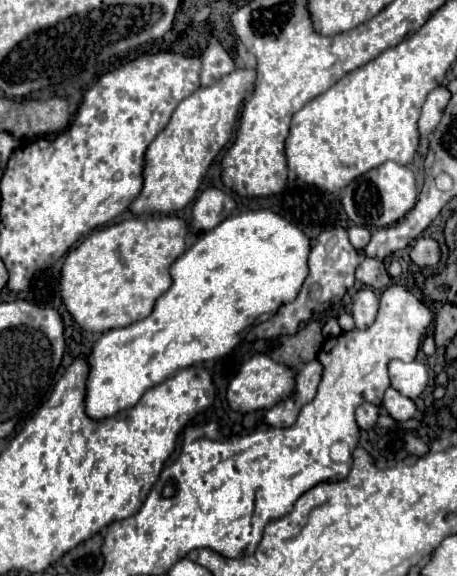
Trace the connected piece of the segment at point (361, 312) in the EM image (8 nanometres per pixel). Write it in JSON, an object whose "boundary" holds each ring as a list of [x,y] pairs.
{"boundary":[[[370,288],[358,290],[354,296],[354,308],[352,308],[352,318],[356,322],[358,330],[366,330],[378,314],[378,298]]]}

